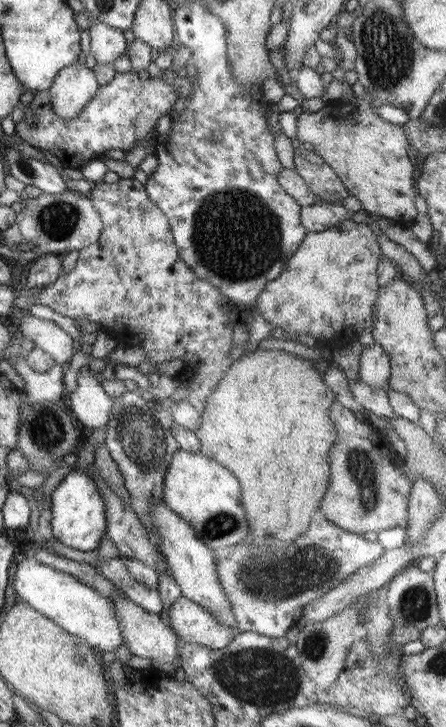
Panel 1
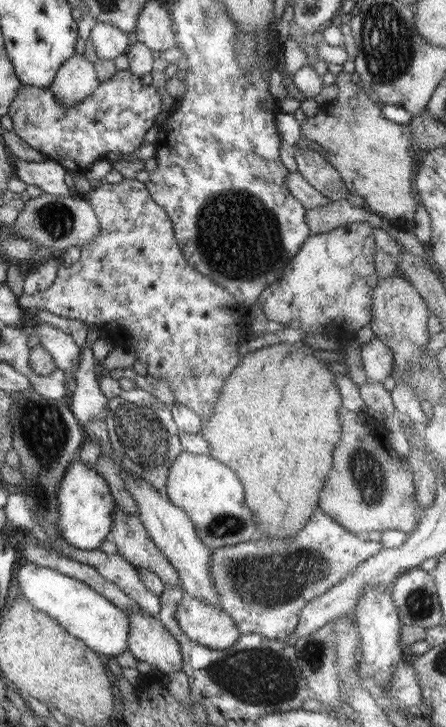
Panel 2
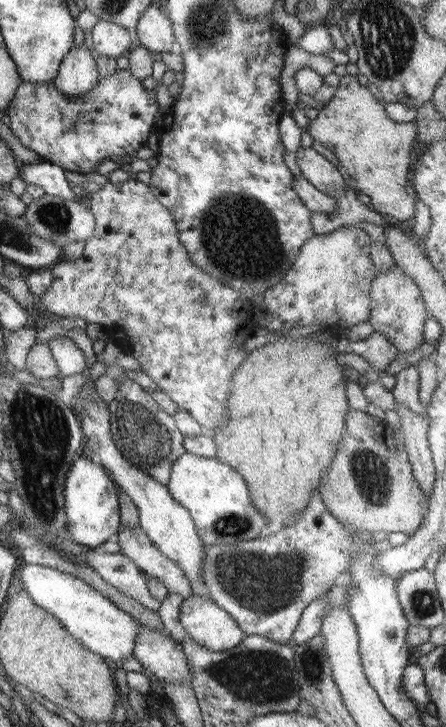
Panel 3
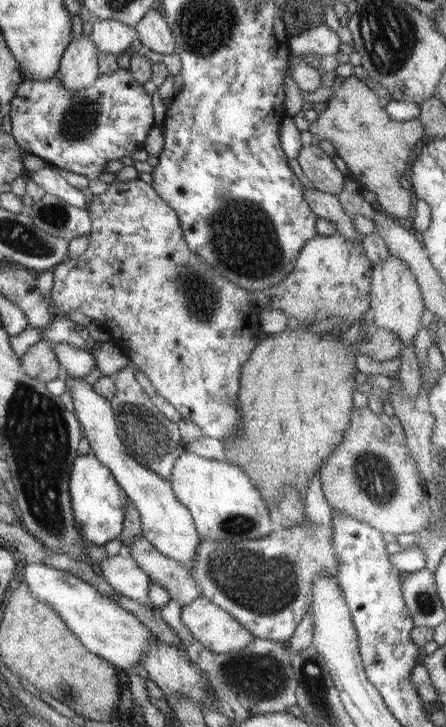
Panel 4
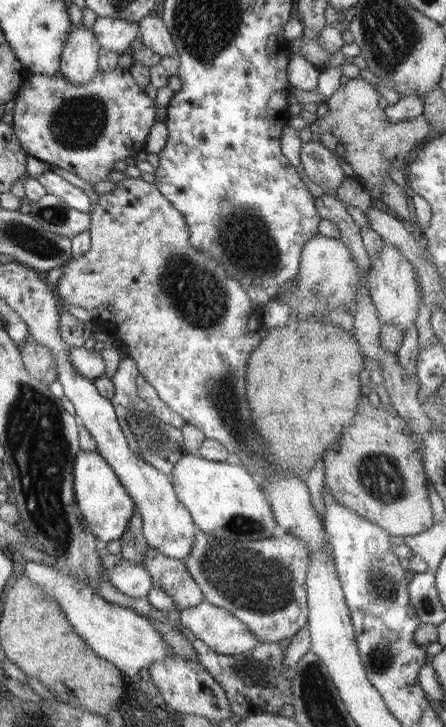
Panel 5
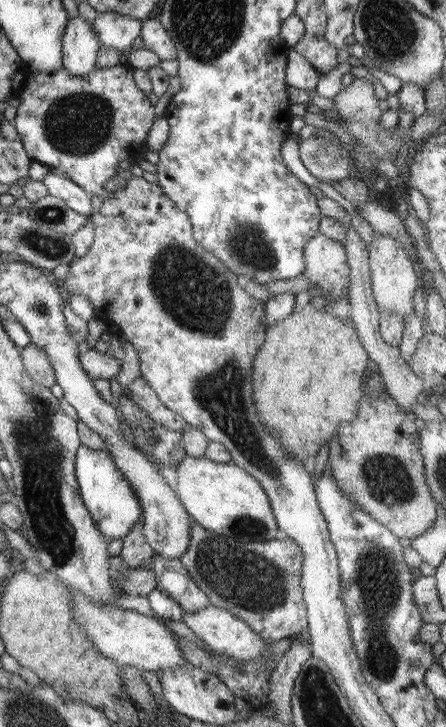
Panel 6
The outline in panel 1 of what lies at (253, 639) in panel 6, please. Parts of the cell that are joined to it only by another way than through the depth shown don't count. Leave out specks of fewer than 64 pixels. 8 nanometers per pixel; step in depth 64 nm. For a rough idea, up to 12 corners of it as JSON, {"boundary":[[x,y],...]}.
{"boundary":[[184,596],[167,624],[183,642],[220,650],[239,634]]}

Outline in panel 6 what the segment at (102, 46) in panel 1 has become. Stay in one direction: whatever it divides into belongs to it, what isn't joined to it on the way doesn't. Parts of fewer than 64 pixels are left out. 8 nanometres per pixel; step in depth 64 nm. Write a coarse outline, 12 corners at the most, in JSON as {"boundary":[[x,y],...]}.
{"boundary":[[100,12],[93,27],[102,45],[127,53],[141,22]]}

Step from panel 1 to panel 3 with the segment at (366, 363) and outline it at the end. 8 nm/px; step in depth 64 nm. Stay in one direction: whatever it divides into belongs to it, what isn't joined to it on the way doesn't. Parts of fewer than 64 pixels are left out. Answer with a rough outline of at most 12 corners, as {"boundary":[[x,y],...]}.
{"boundary":[[379,332],[340,338],[340,353],[362,356],[380,380],[399,350]]}

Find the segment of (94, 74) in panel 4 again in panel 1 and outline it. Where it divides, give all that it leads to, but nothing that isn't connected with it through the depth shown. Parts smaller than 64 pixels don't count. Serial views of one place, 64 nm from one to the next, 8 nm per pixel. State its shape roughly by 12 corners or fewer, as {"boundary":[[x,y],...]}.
{"boundary":[[84,58],[63,68],[49,89],[66,121],[84,111],[99,85]]}

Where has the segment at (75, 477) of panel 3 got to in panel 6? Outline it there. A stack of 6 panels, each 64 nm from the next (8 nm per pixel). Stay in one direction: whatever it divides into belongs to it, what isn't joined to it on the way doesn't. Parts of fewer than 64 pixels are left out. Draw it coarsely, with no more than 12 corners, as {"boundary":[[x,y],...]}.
{"boundary":[[78,447],[82,502],[103,538],[123,539],[142,509],[109,452]]}

